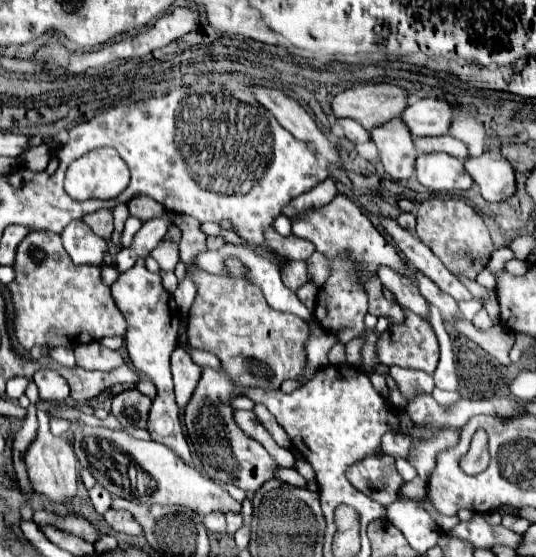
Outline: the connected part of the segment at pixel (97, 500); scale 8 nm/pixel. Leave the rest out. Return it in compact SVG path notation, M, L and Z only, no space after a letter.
M95 486L89 490L89 498L91 498L91 504L95 508L97 514L105 514L109 510L109 504L111 504L111 494L103 488L103 486Z

